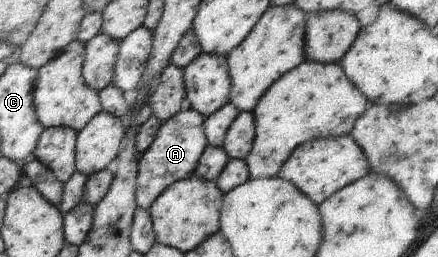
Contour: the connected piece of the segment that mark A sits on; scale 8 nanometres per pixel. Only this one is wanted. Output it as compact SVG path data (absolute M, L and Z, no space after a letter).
M184 108L179 115L164 122L156 141L150 150L143 154L138 176L137 204L150 211L150 208L159 200L172 184L191 176L199 168L206 148L209 146L206 134L207 117L196 110Z

